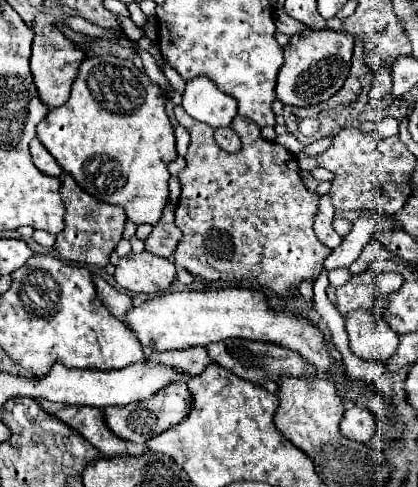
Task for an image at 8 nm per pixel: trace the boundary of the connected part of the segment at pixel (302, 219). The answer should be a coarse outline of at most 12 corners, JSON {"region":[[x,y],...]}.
{"region":[[235,116],[191,134],[175,266],[283,300],[329,248],[297,158]]}

